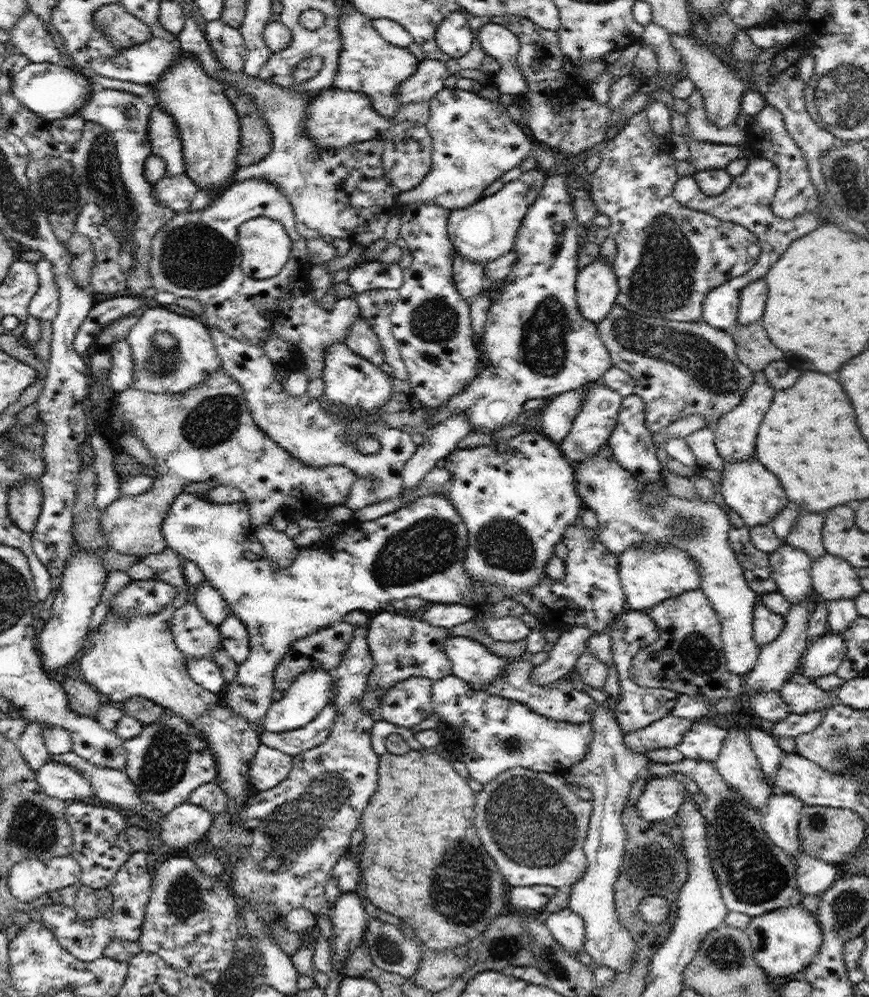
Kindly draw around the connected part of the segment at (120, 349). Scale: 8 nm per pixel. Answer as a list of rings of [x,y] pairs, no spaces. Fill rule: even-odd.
[[[127,338],[114,339],[114,342],[108,349],[110,349],[112,354],[113,365],[109,377],[109,385],[116,392],[123,392],[132,387],[135,382],[132,349]]]

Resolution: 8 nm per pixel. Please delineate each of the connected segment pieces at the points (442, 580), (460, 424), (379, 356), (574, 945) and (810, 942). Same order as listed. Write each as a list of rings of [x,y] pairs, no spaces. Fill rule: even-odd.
[[[186,491],[175,498],[169,510],[162,523],[167,547],[196,563],[206,581],[222,594],[233,614],[246,625],[250,654],[238,665],[237,675],[224,687],[221,695],[224,704],[246,717],[250,723],[262,723],[268,707],[273,703],[274,670],[284,654],[291,651],[292,646],[302,638],[330,626],[332,622],[344,620],[348,612],[363,610],[371,616],[378,611],[391,609],[394,600],[412,596],[419,596],[431,603],[469,606],[481,601],[478,592],[482,592],[482,587],[474,589],[474,581],[464,569],[468,529],[446,495],[429,494],[416,498],[407,506],[375,520],[350,519],[346,526],[342,526],[338,537],[332,540],[331,548],[302,547],[288,568],[274,568],[272,561],[262,558],[264,548],[251,526],[249,509],[244,502],[213,504]],[[248,550],[260,558],[248,560],[244,556]]]
[[[464,411],[452,413],[441,424],[437,424],[418,445],[414,455],[406,461],[402,469],[403,486],[418,485],[436,466],[441,458],[446,458],[452,450],[458,448],[458,442],[471,432],[469,416]]]
[[[362,316],[348,327],[344,343],[355,354],[358,354],[361,358],[368,359],[375,366],[379,367],[385,362],[380,339],[378,339],[376,331],[372,330],[372,327],[368,325],[368,321]]]
[[[568,908],[560,910],[550,914],[545,922],[546,928],[554,936],[554,940],[558,944],[562,944],[568,954],[578,952],[583,948],[584,939],[586,939],[586,926],[584,926],[584,920],[574,912]]]
[[[802,904],[786,906],[753,917],[745,932],[751,941],[758,965],[767,972],[767,975],[789,979],[801,975],[802,971],[812,963],[824,939],[817,916],[806,910]]]

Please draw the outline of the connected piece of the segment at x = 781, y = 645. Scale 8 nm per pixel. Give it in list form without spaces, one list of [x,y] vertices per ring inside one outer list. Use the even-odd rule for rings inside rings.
[[[800,601],[791,605],[790,610],[785,614],[786,626],[781,630],[778,637],[772,642],[764,645],[760,649],[758,660],[750,673],[746,674],[743,686],[748,694],[754,695],[760,691],[779,691],[785,682],[794,674],[799,666],[800,658],[804,658],[806,648],[808,648],[807,626],[808,610],[810,601]]]

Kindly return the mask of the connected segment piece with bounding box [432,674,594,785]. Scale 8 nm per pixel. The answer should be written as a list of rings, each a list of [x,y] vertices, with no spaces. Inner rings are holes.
[[[450,674],[432,683],[432,710],[439,715],[439,742],[453,756],[466,764],[470,776],[480,782],[490,783],[498,774],[514,767],[561,774],[578,764],[590,750],[594,729],[592,723],[570,723],[538,714],[523,702],[488,694],[466,681]]]

